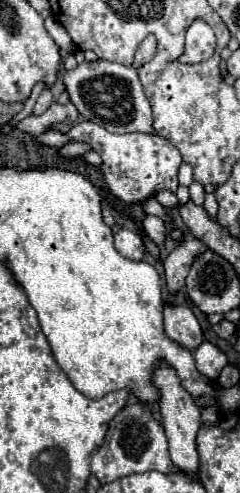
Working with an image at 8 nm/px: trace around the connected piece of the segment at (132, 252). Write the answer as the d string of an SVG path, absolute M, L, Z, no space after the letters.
M121 229L117 235L115 235L115 249L129 257L131 261L141 261L143 259L143 253L145 253L145 245L143 245L143 239L139 233L133 233L129 229Z

